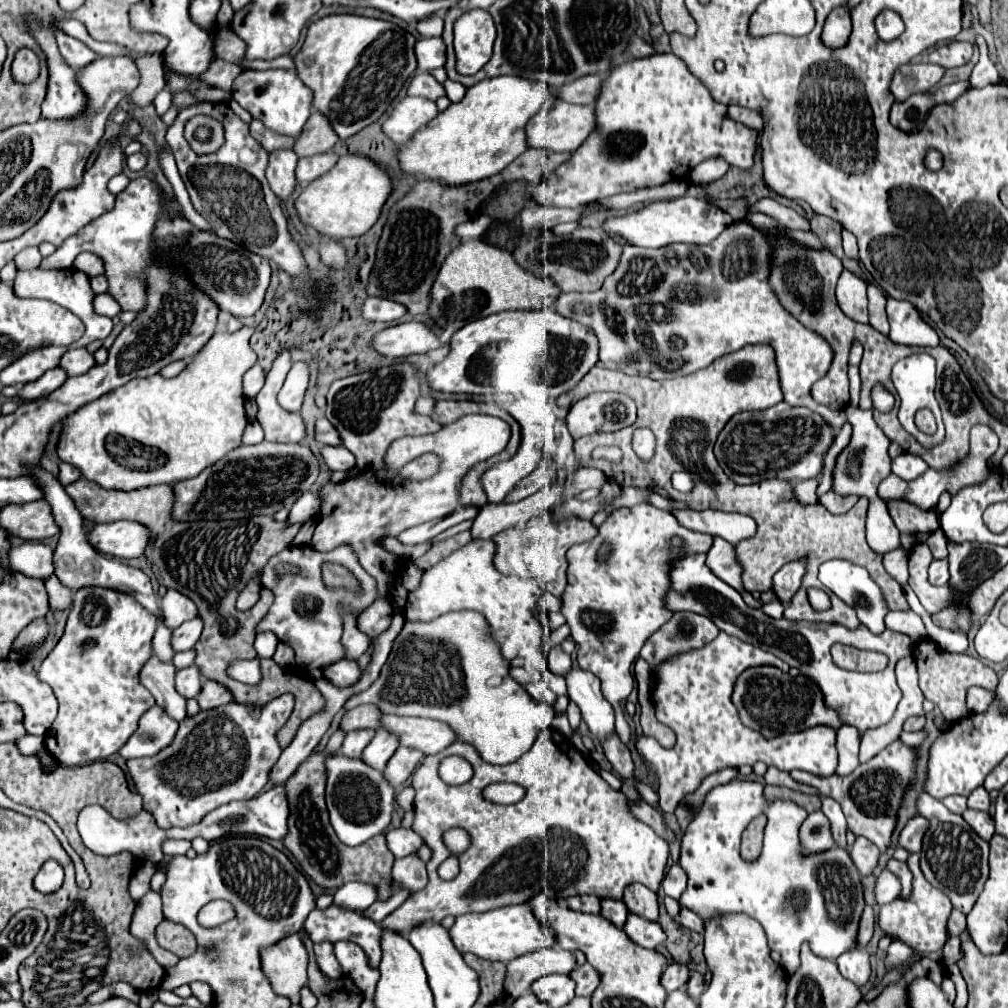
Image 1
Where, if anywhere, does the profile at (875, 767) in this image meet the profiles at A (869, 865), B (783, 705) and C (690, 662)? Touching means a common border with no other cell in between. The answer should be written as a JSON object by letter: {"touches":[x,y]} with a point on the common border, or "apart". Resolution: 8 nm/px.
{"A":{"touches":[870,841]},"B":"apart","C":{"touches":[812,773]}}

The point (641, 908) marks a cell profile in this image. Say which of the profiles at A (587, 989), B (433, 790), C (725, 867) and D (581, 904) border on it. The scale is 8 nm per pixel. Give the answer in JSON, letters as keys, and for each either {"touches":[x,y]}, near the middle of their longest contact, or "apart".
{"A":"apart","B":{"touches":[638,883]},"C":"apart","D":"apart"}

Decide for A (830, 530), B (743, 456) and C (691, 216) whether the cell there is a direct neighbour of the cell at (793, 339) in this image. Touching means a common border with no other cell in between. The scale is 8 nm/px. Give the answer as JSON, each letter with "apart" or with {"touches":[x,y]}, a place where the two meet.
{"A":{"touches":[725,355]},"B":{"touches":[812,411]},"C":{"touches":[681,242]}}

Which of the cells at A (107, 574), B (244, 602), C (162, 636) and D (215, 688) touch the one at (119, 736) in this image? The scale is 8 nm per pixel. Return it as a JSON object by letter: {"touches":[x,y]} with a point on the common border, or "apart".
{"A":{"touches":[122,591]},"B":"apart","C":{"touches":[154,632]},"D":"apart"}

